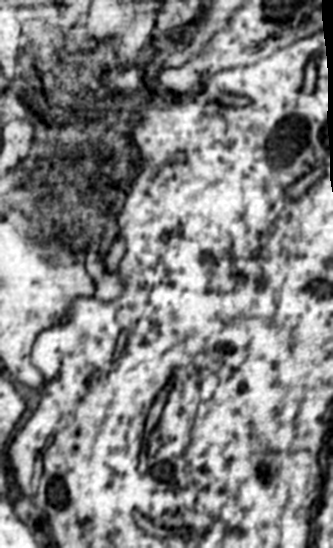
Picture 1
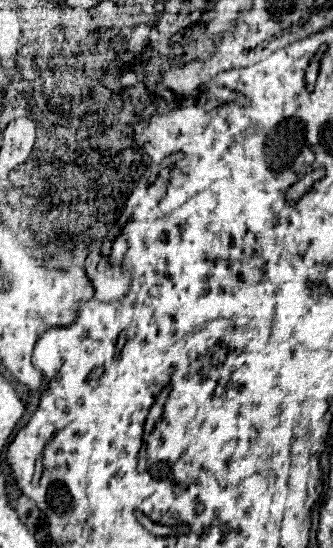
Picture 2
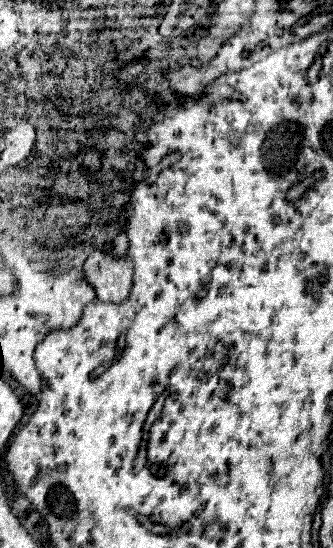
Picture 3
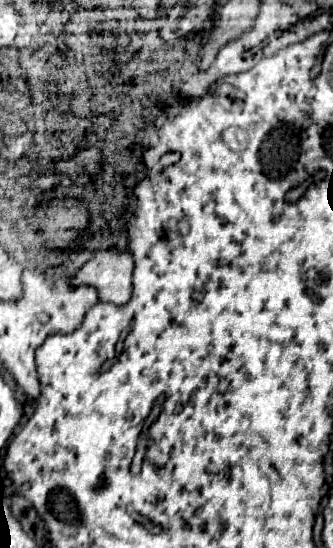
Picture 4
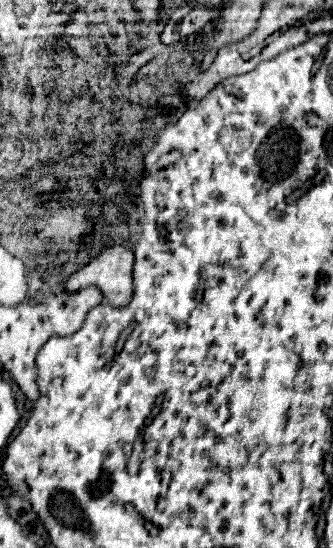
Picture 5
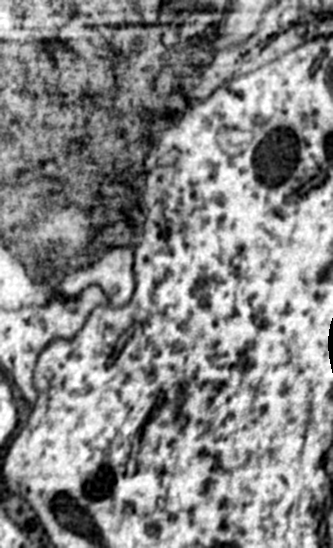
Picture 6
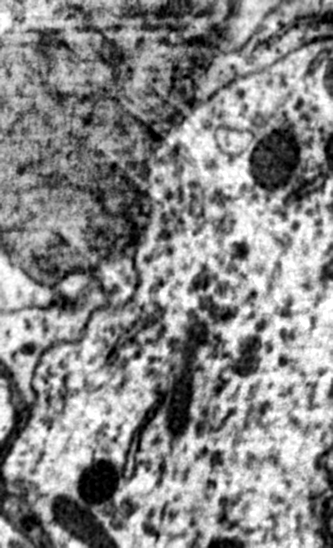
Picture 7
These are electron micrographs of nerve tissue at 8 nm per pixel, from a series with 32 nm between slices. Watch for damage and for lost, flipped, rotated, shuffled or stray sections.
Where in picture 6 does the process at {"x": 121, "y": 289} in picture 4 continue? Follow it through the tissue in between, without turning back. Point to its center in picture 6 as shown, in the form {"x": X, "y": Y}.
{"x": 114, "y": 273}

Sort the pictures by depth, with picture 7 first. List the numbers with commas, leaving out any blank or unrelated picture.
7, 6, 5, 4, 3, 2, 1

